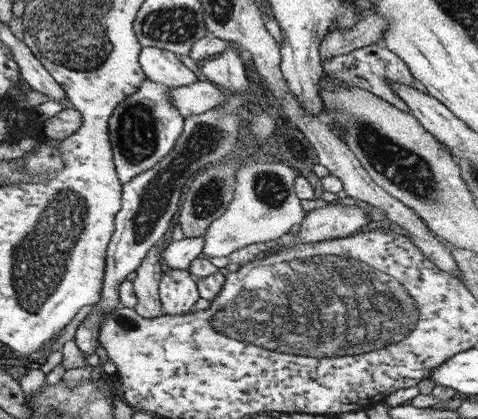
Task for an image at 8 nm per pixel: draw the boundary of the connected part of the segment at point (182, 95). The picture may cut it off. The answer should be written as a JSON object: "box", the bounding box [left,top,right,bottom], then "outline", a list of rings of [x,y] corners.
{"box":[169,78,227,120],"outline":[[[207,78],[206,80],[195,80],[189,86],[169,89],[169,100],[184,120],[187,120],[189,116],[197,116],[197,114],[203,114],[217,107],[225,99],[227,96],[219,90],[219,86],[215,86]]]}

